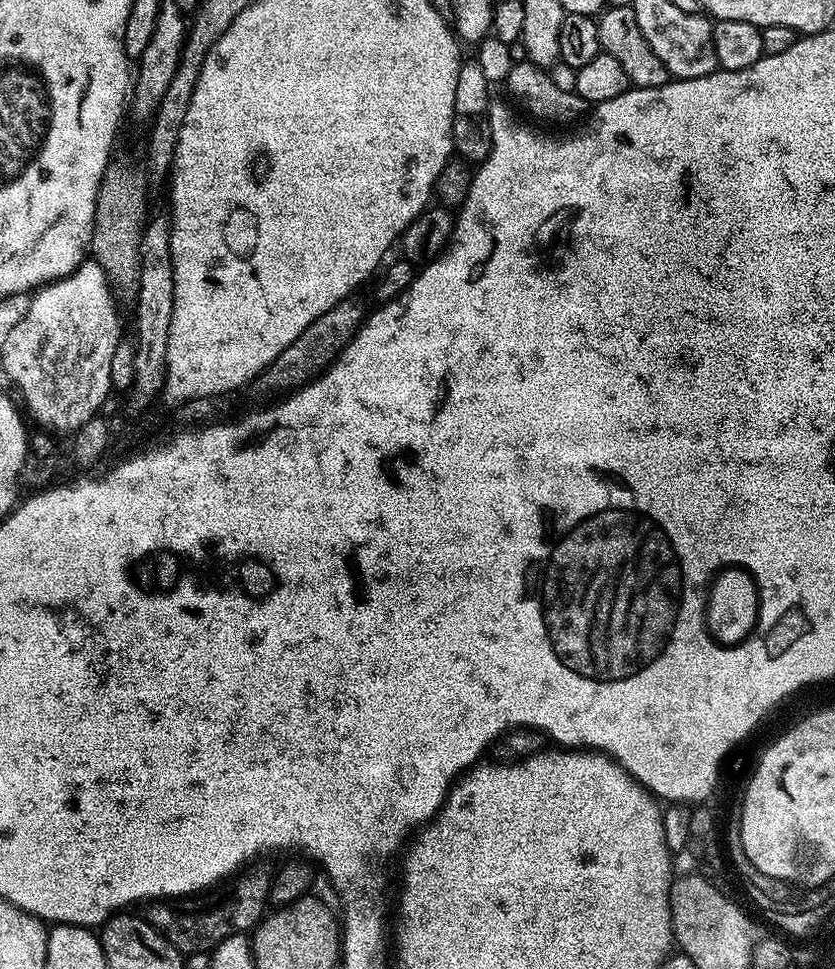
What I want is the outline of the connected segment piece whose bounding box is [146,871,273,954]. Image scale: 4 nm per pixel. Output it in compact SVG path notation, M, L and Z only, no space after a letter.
M247 872L235 877L237 880L232 893L217 904L204 904L201 908L195 908L194 905L188 904L192 902L160 902L149 907L152 909L146 912L146 919L180 953L211 953L212 949L218 946L218 942L222 942L227 936L251 933L269 911L273 877L264 872Z

